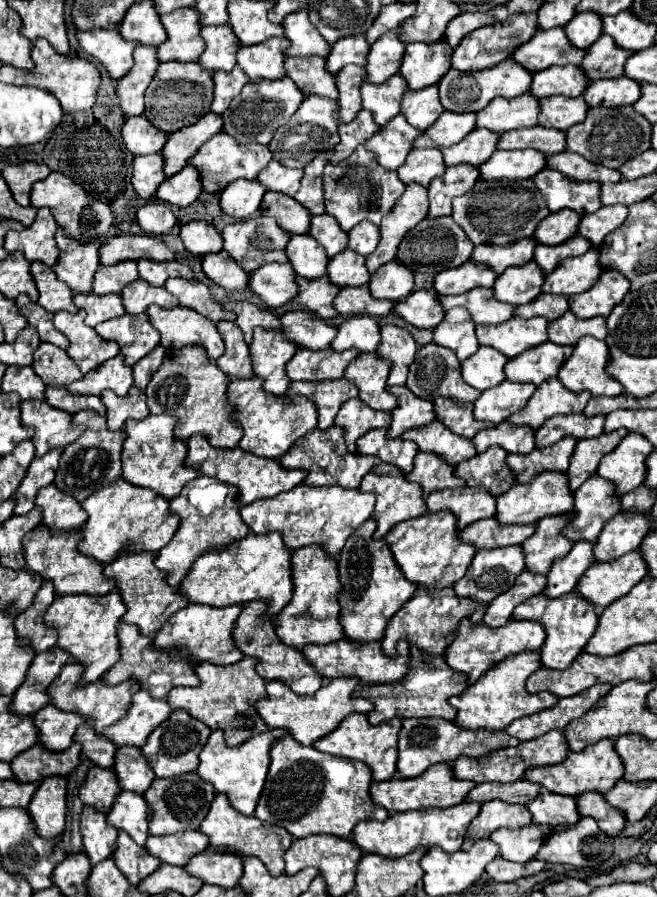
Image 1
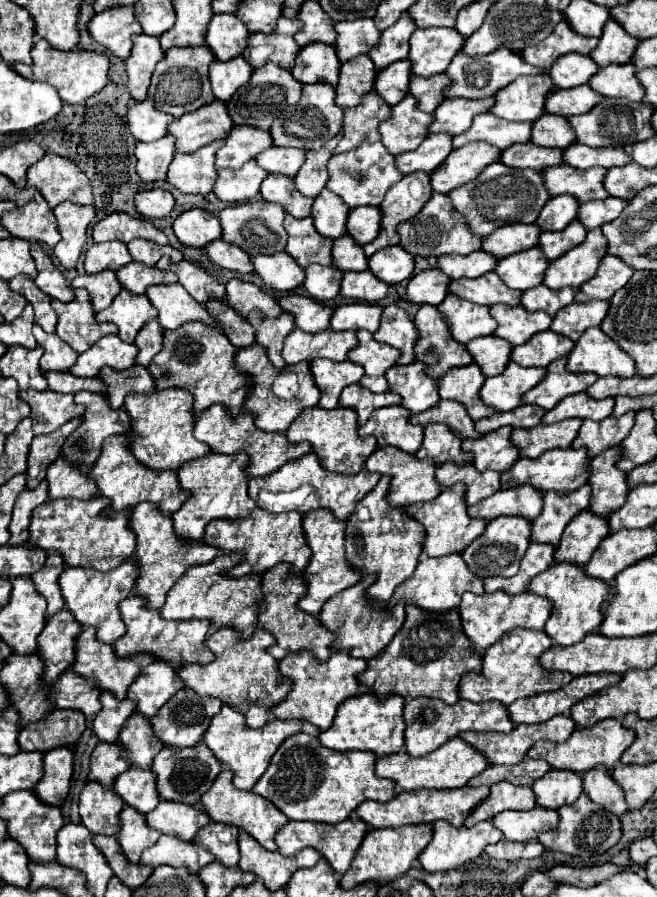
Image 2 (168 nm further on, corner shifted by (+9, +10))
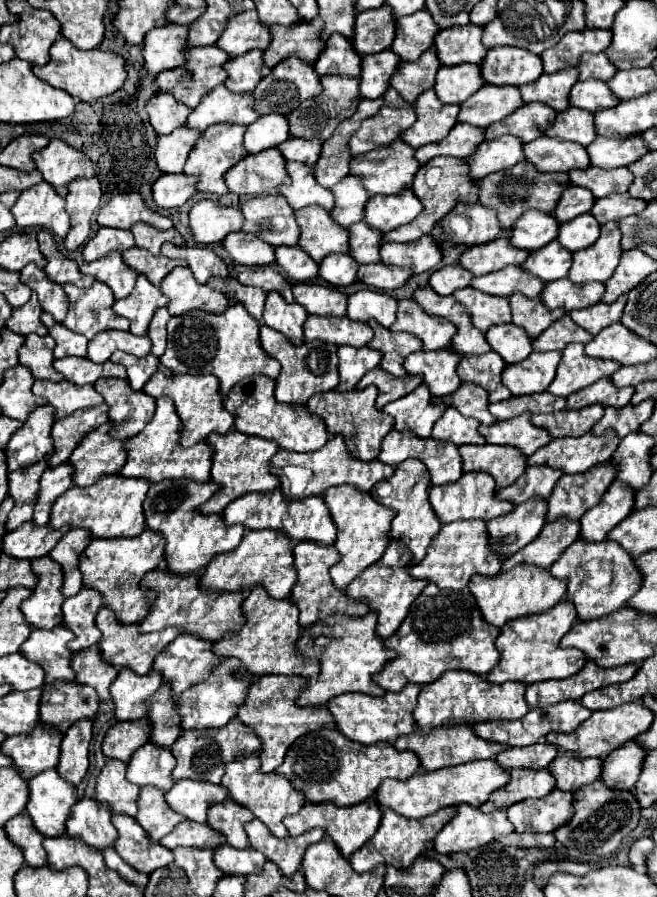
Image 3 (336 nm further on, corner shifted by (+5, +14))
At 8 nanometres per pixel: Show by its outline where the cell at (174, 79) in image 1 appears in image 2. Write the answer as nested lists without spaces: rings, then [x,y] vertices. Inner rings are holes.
[[[205,45],[199,47],[183,47],[183,49],[167,49],[165,57],[157,63],[155,73],[151,77],[151,85],[147,89],[147,97],[155,103],[155,109],[173,115],[175,119],[195,111],[207,103],[211,103],[215,97],[211,93],[209,85],[209,65],[215,57],[211,55]]]

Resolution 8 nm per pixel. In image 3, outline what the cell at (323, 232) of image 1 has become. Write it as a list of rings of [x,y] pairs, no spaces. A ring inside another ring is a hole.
[[[345,177],[335,187],[331,187],[335,195],[335,209],[331,211],[331,217],[341,227],[351,227],[357,221],[363,221],[363,209],[369,201],[367,189],[363,189],[363,183],[359,177]]]

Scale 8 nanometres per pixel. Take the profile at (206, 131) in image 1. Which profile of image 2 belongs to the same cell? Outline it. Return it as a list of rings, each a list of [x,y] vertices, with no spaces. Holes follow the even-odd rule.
[[[215,99],[211,105],[175,119],[167,131],[171,137],[175,137],[175,151],[191,153],[215,139],[225,137],[231,127],[233,123],[227,115],[225,103]]]

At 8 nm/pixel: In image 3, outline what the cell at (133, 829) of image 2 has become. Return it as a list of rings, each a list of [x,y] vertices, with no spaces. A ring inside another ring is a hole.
[[[155,787],[141,789],[141,795],[139,795],[139,813],[137,813],[135,819],[139,821],[139,825],[143,825],[143,829],[149,833],[149,837],[153,841],[159,841],[177,823],[185,821],[185,817],[181,813],[175,813],[167,805],[165,793],[161,789],[155,789]]]

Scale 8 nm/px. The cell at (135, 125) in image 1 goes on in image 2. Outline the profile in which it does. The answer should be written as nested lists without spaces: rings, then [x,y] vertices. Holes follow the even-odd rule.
[[[151,99],[133,103],[127,111],[127,121],[137,141],[155,141],[167,135],[167,125],[173,121],[171,115],[161,113],[153,107]]]

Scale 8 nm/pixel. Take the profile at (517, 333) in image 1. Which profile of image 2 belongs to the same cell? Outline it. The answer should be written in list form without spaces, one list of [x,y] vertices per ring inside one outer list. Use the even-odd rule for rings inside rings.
[[[493,305],[491,317],[497,321],[497,329],[493,335],[509,341],[513,347],[527,343],[535,333],[547,331],[551,325],[551,315],[543,311],[525,311],[521,305]]]

